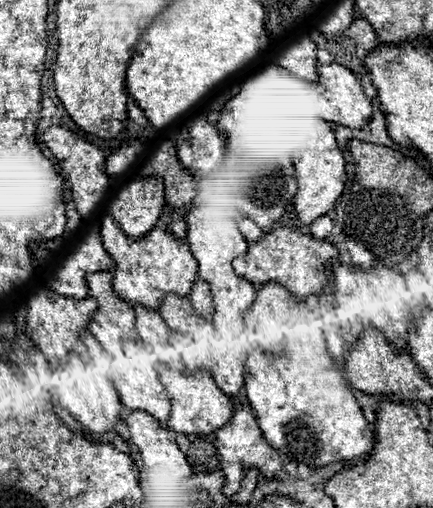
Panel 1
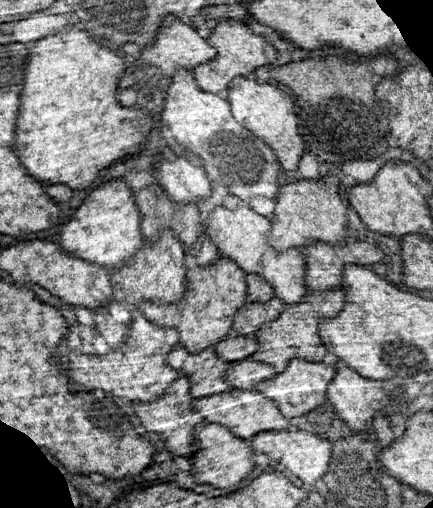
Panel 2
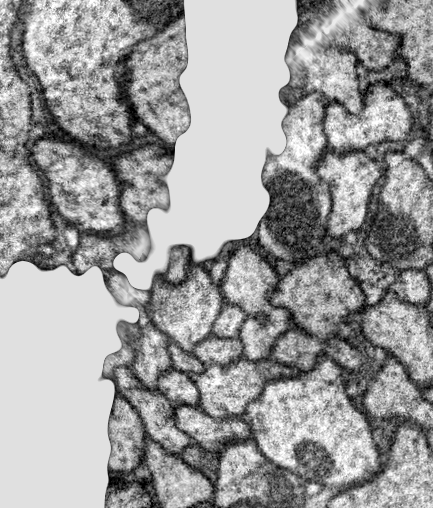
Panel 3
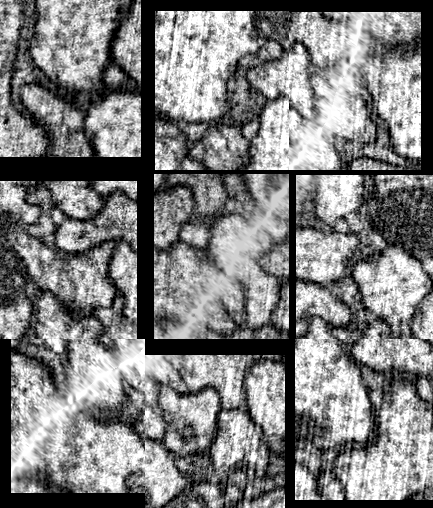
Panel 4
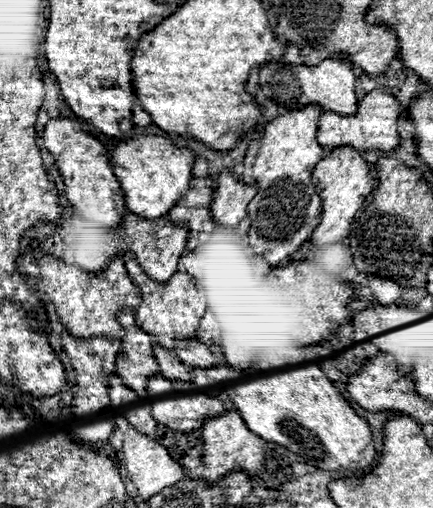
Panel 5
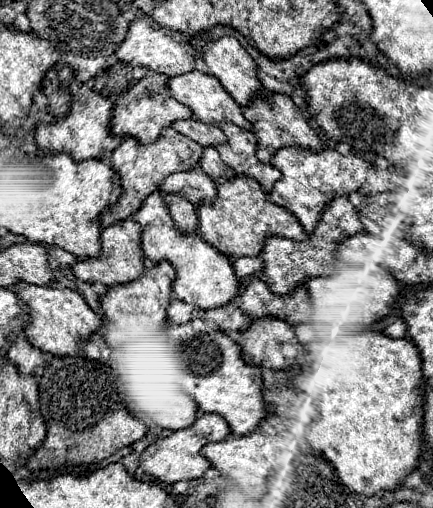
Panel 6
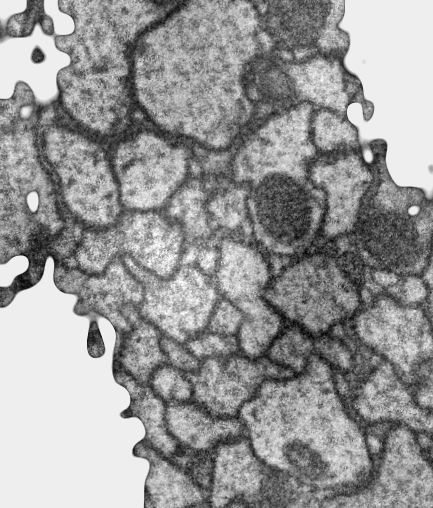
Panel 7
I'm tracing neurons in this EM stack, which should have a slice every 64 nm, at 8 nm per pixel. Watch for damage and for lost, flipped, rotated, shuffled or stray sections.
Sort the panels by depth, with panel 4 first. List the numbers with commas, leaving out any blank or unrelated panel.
4, 6, 1, 2, 5, 7, 3

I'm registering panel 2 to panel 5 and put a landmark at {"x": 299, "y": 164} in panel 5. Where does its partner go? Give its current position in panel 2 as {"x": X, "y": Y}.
{"x": 217, "y": 122}

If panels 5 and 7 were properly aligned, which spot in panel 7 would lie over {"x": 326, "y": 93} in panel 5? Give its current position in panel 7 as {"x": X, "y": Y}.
{"x": 316, "y": 87}

